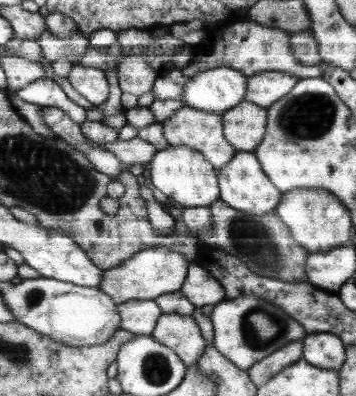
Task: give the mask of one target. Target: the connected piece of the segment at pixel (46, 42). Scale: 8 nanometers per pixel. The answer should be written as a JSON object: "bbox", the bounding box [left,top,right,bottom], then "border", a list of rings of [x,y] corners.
{"bbox":[36,31,90,63],"border":[[[43,31],[36,43],[41,47],[42,56],[53,63],[59,59],[67,59],[75,62],[90,46],[88,37],[76,31],[69,38],[59,38],[49,31]]]}

